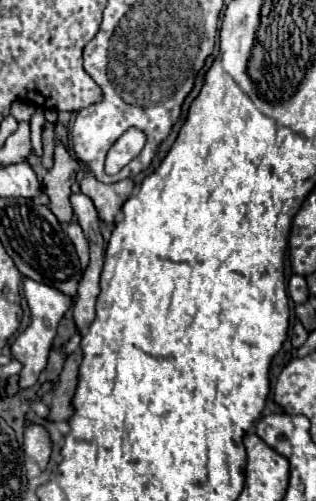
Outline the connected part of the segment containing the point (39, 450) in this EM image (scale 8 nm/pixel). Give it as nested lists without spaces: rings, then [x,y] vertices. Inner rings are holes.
[[[31,422],[25,430],[25,440],[23,440],[23,450],[25,454],[41,466],[41,470],[47,468],[47,462],[51,458],[51,438],[49,432],[43,424]]]

